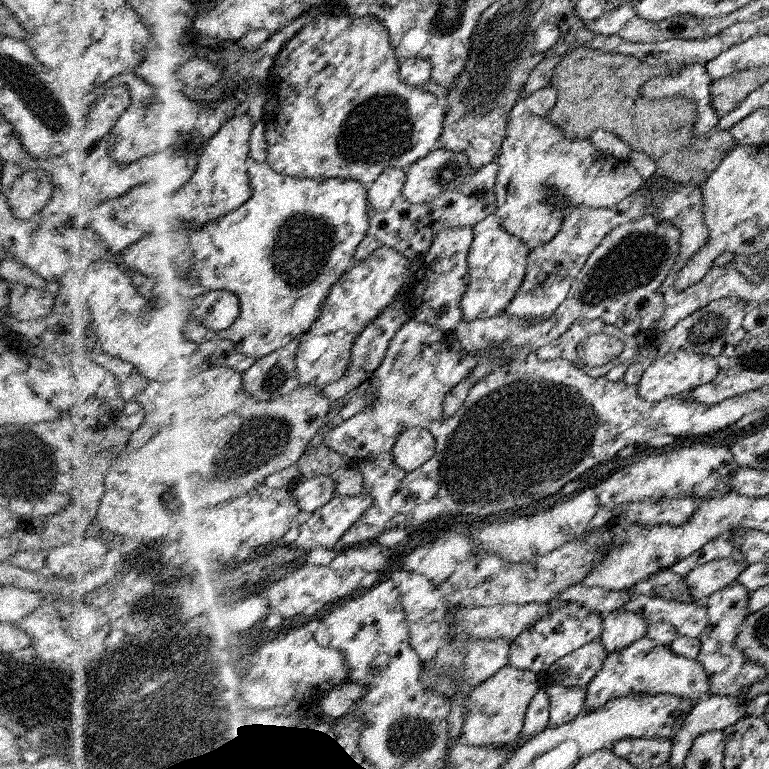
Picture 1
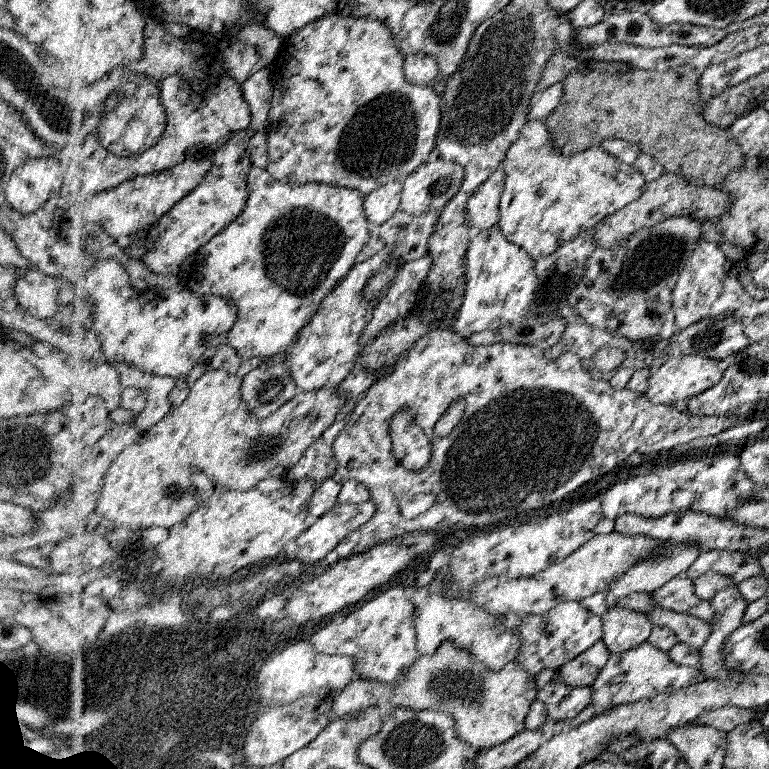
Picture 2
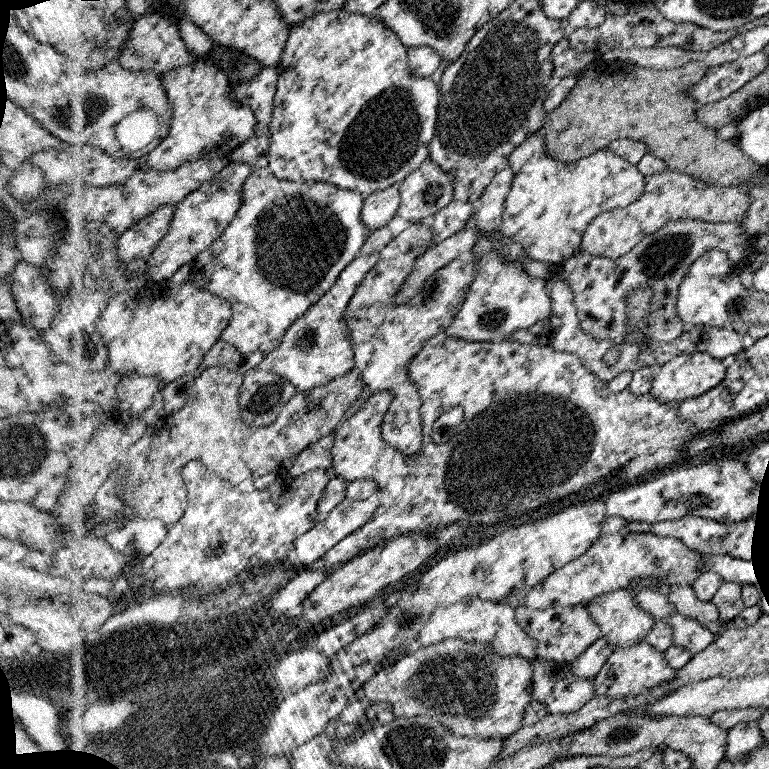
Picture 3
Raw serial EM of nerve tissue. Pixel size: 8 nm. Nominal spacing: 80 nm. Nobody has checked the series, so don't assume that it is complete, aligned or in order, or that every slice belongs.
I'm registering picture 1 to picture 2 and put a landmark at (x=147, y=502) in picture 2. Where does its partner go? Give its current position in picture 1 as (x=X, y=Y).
(x=148, y=508)

